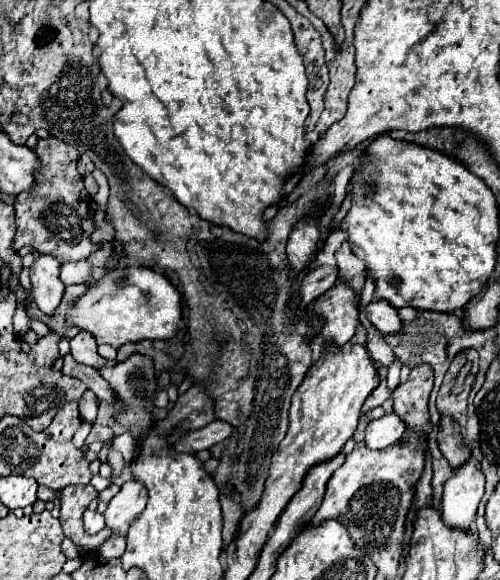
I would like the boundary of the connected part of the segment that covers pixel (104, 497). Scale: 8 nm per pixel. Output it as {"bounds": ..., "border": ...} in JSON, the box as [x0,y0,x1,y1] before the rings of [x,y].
{"bounds":[97,483,120,514],"border":[[[111,483],[106,489],[98,494],[99,504],[97,507],[97,512],[103,514],[108,506],[110,499],[118,493],[120,487],[114,483]]]}

